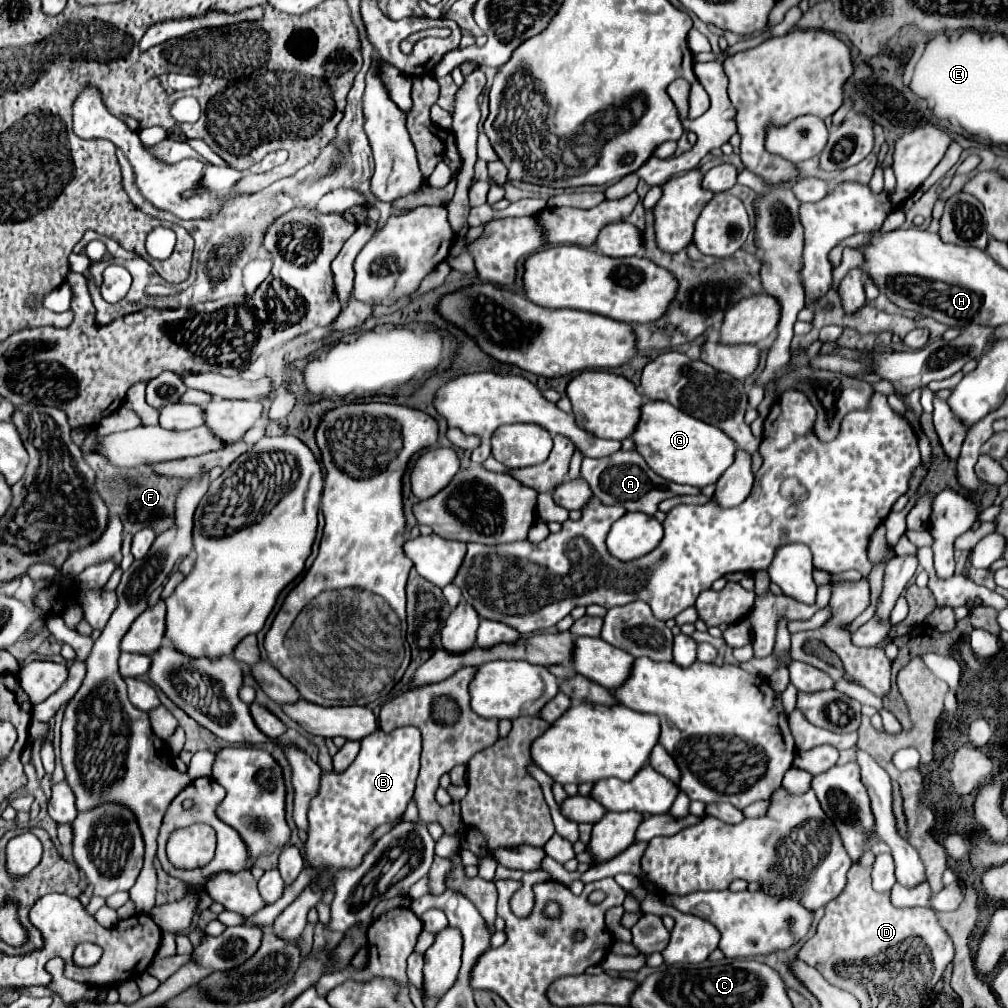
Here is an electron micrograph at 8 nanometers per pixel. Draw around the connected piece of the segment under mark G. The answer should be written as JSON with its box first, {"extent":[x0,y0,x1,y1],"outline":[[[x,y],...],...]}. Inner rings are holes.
{"extent":[631,401,735,487],"outline":[[[645,401],[641,405],[641,417],[635,433],[631,435],[635,451],[647,461],[647,465],[667,481],[705,487],[717,483],[723,471],[733,463],[735,445],[713,425],[681,413],[681,409],[669,405],[667,401]]]}

